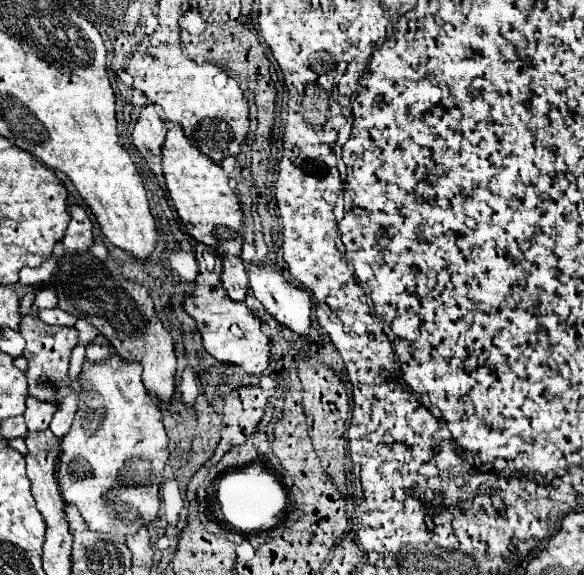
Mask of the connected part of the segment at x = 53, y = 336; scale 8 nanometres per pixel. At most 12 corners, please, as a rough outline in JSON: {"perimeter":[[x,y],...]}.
{"perimeter":[[25,316],[29,394],[71,394],[69,354],[79,332]]}

